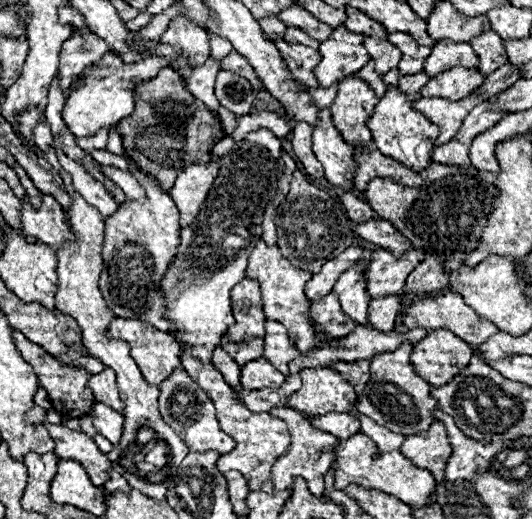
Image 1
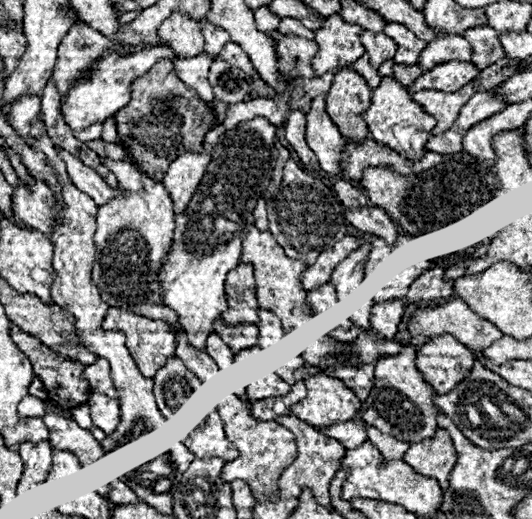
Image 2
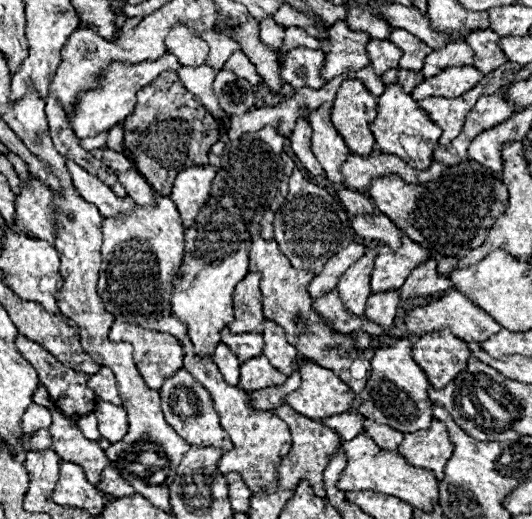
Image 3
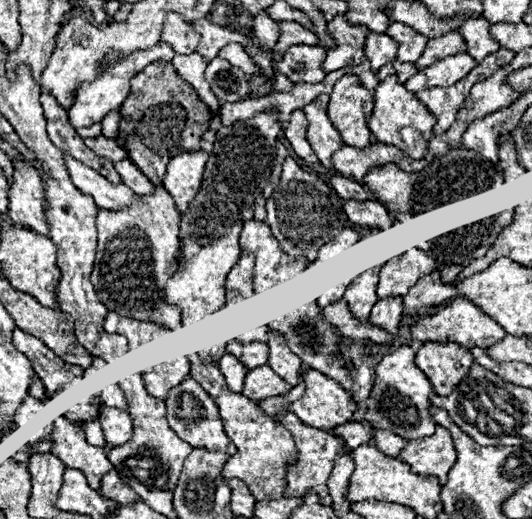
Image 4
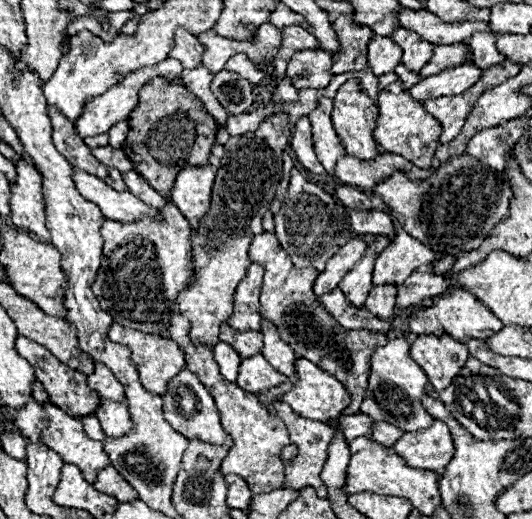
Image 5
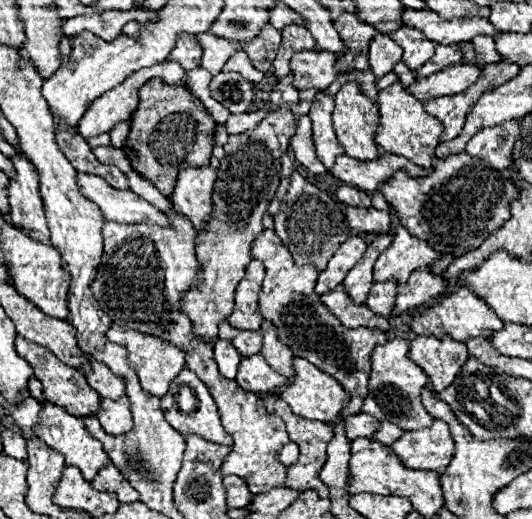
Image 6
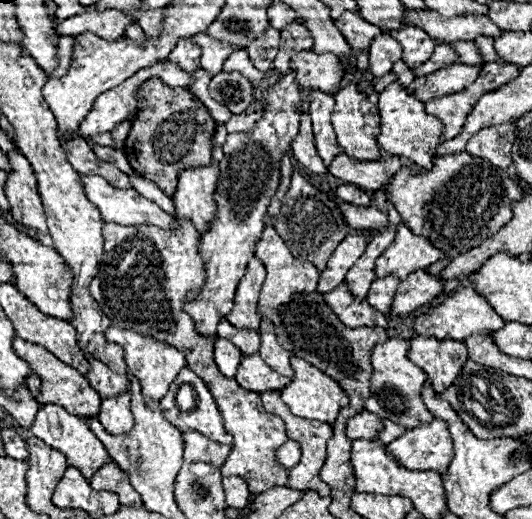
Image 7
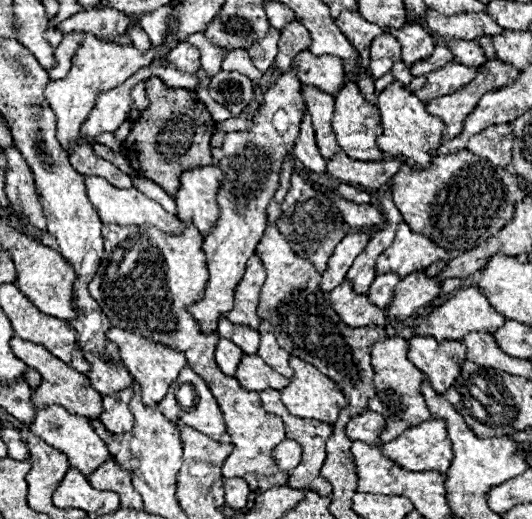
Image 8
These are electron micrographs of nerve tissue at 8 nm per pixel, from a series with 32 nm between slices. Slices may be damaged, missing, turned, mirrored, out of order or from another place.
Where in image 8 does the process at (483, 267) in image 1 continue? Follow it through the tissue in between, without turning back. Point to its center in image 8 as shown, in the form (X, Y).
(530, 293)

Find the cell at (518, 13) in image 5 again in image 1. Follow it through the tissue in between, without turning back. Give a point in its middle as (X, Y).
(508, 23)

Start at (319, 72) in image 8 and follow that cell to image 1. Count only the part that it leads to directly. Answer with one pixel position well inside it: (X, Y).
(302, 61)

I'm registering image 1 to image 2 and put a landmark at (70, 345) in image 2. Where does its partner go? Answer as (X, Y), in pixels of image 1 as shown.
(75, 354)

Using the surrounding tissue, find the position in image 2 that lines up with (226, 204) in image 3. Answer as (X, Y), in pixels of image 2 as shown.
(219, 191)

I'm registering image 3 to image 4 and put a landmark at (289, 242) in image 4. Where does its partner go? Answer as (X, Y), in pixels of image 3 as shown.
(297, 256)

